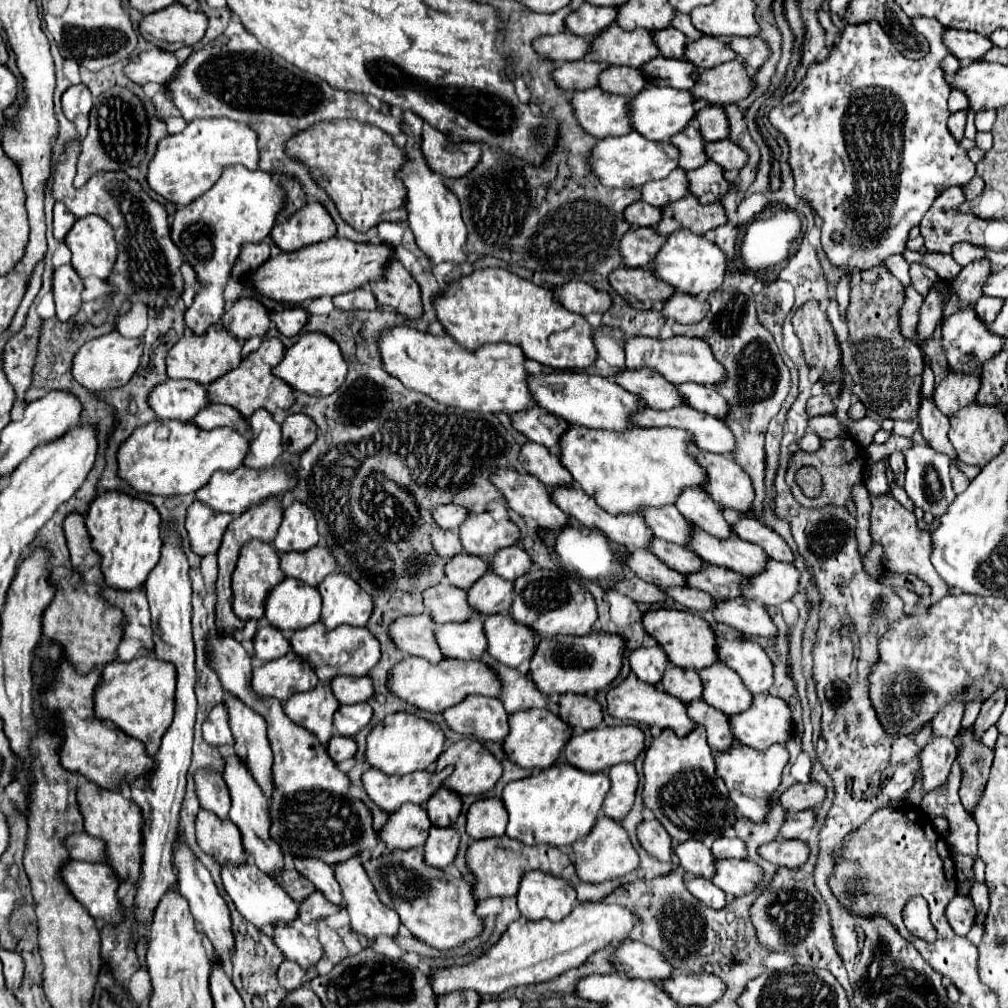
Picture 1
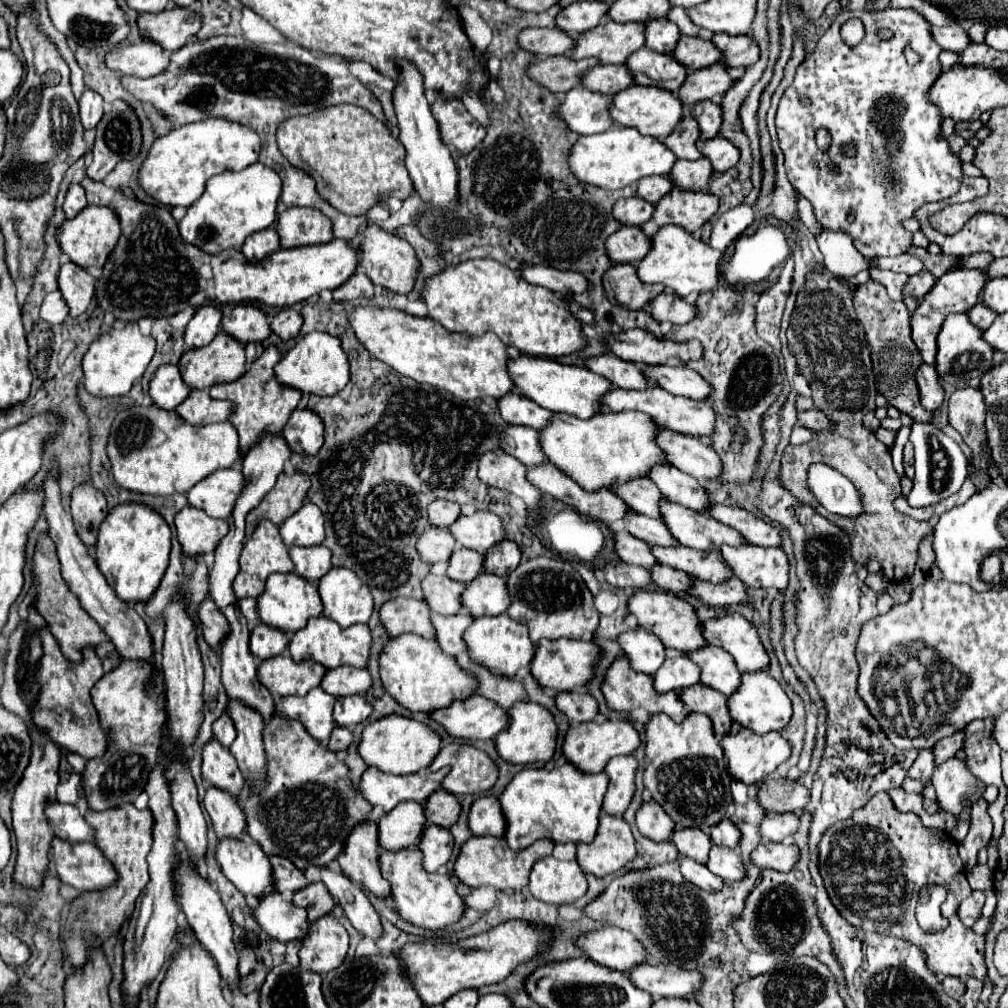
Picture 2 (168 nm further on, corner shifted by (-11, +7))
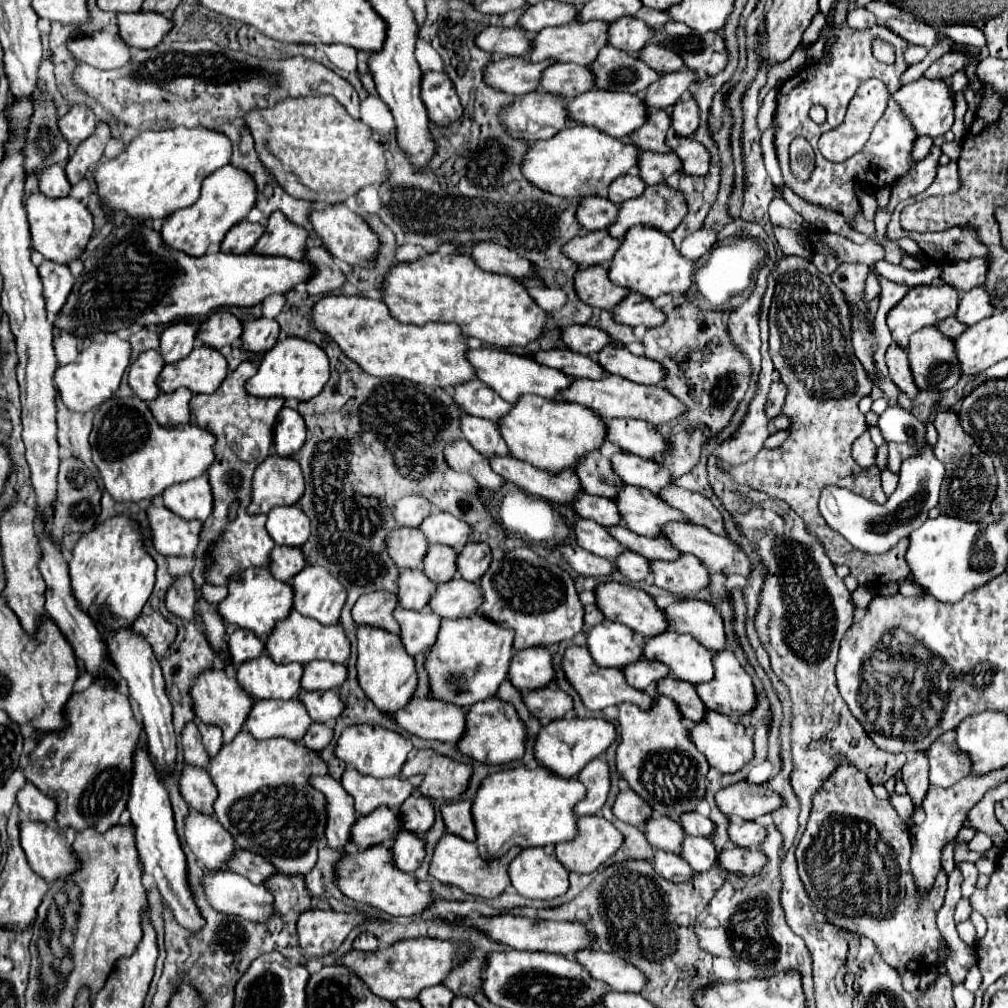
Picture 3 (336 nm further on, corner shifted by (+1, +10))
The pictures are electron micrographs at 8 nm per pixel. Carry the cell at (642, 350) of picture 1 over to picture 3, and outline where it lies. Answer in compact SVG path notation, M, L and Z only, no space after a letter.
M567 325L561 329L561 343L565 343L565 347L575 353L591 355L591 353L597 353L601 347L609 345L611 339L605 335L605 331L597 327Z

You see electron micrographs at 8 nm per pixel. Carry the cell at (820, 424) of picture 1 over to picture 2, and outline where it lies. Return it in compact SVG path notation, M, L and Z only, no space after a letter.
M807 410L807 412L799 412L799 424L801 426L807 426L809 430L813 432L819 432L819 430L831 430L833 422L821 414L819 410Z

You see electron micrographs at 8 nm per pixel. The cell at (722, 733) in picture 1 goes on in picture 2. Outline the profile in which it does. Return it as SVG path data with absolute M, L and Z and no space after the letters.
M695 684L695 686L689 686L689 690L683 690L681 698L689 710L703 712L711 718L717 738L723 738L727 736L727 732L731 732L733 720L731 720L731 714L727 714L727 698L723 694L703 684Z

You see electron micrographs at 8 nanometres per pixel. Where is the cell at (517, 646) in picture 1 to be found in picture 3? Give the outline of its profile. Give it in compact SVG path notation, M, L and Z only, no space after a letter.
M481 615L463 619L443 619L437 641L425 653L425 671L429 677L431 699L453 703L469 709L497 693L501 681L507 679L513 657L513 631L505 629Z

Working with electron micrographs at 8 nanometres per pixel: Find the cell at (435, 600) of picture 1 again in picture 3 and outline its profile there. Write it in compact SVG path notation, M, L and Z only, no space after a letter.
M403 569L399 573L397 583L399 583L397 589L399 605L415 611L423 611L427 607L431 593L437 587L421 569Z

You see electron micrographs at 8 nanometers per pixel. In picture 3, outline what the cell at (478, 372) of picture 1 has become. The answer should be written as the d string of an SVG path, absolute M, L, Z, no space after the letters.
M327 295L319 299L307 313L307 319L319 331L327 333L351 361L355 361L363 371L375 377L401 377L417 385L441 387L441 389L455 387L475 377L471 363L465 359L465 349L467 349L465 337L461 335L455 323L427 323L423 327L405 325L389 315L387 305L383 301L375 301L367 297L345 297L345 295Z

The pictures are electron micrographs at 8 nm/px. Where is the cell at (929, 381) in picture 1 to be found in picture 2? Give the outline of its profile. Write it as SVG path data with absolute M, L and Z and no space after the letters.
M955 268L947 274L943 274L931 292L925 294L923 302L911 316L911 338L917 344L923 362L935 366L935 338L939 336L939 326L943 326L943 320L953 312L969 312L971 306L979 302L979 294L983 292L983 286L987 284L987 272L983 270L967 270L967 268Z

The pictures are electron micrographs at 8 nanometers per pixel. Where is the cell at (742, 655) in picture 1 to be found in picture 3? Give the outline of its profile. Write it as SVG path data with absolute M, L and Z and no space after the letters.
M679 599L663 609L669 629L693 635L703 647L717 653L725 649L725 631L719 611L699 599Z

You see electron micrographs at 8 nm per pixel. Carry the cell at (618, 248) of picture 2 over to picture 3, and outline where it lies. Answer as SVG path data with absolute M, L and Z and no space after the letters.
M587 231L577 235L563 247L563 255L567 255L573 263L583 267L591 265L609 265L611 257L619 249L619 239L613 239L607 231Z

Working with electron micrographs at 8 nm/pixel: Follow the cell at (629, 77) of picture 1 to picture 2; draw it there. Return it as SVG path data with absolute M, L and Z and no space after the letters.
M599 64L593 66L583 74L581 86L603 92L603 94L617 94L619 90L625 90L627 86L633 84L631 74L627 72L627 64Z

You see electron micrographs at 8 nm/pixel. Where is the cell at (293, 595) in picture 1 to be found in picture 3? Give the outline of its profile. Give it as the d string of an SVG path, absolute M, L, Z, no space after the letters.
M249 567L247 571L241 571L241 575L233 575L227 585L229 593L227 597L217 605L217 613L223 621L229 625L237 625L241 629L247 629L255 633L259 639L267 639L267 635L273 631L277 619L285 619L293 607L293 591L289 583L277 581L267 567Z

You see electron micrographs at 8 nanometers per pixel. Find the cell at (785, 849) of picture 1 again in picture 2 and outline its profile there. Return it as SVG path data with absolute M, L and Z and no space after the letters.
M761 842L753 854L751 860L759 868L773 868L781 872L789 872L795 862L799 862L799 848L795 844L785 844L785 842Z

